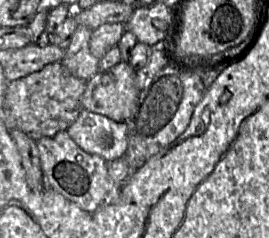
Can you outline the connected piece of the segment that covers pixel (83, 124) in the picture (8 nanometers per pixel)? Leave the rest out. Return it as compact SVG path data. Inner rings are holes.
M84 109L66 131L83 151L98 155L107 162L122 157L127 150L127 125L125 122L116 122L106 116Z

